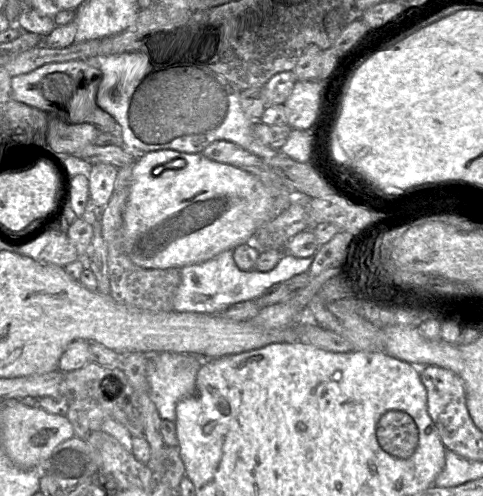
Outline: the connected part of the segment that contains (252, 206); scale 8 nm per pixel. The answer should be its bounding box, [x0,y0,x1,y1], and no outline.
[123,149,271,268]

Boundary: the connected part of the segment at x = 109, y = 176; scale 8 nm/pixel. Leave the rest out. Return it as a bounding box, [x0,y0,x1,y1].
[88,163,119,208]

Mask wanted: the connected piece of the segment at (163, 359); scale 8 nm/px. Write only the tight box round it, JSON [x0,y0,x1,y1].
[149,352,200,421]

